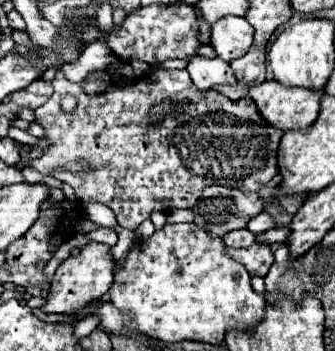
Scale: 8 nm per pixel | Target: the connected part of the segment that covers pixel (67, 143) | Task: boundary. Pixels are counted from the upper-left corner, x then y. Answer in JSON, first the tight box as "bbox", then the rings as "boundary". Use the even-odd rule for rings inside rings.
{"bbox":[28,70,284,230],"boundary":[[[154,70],[130,84],[122,84],[122,86],[110,84],[108,90],[100,94],[86,94],[82,84],[68,82],[68,78],[64,78],[64,74],[58,72],[52,80],[52,86],[54,86],[52,98],[48,98],[48,102],[40,106],[40,110],[34,110],[36,122],[44,128],[46,132],[44,138],[50,144],[44,148],[42,156],[30,160],[28,166],[38,170],[40,174],[50,174],[60,164],[74,162],[78,158],[88,160],[92,164],[90,172],[86,174],[58,172],[56,178],[70,184],[82,204],[100,202],[112,208],[122,228],[136,230],[138,224],[150,218],[152,210],[164,212],[172,208],[192,208],[196,200],[202,196],[204,186],[220,184],[220,186],[240,188],[246,192],[258,192],[278,174],[278,144],[284,132],[276,126],[270,126],[264,120],[242,122],[242,116],[260,116],[250,96],[244,96],[234,102],[214,90],[200,92],[196,90],[186,70]],[[66,94],[74,96],[78,102],[72,112],[62,112],[60,108],[60,102]],[[166,96],[176,100],[186,100],[190,104],[178,112],[168,114],[158,124],[152,124],[148,112],[156,102],[160,102]]]}

